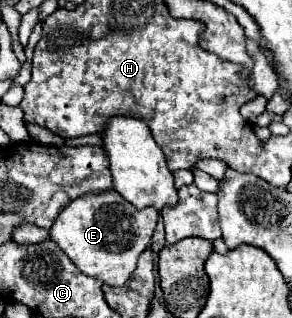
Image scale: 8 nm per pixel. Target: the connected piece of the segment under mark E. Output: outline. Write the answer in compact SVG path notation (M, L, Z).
M116 191L92 193L78 197L64 207L50 229L50 239L60 245L84 275L96 277L112 287L122 287L136 269L140 253L150 245L156 221L156 209L148 207L138 211Z

